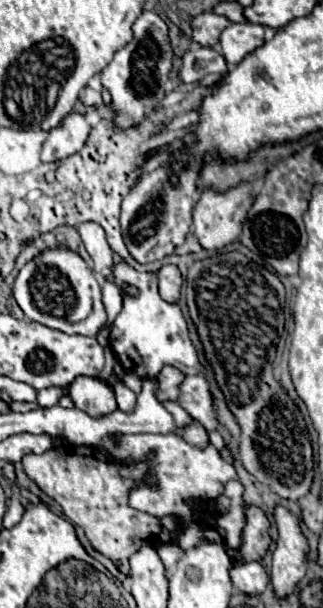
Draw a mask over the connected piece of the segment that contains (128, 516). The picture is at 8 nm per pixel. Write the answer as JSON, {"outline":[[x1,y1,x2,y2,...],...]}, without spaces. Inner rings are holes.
{"outline":[[66,444,60,448,52,448,40,456,26,454,22,458,22,466,28,478,36,482,36,486,46,496,50,496,62,506,66,518,84,530,92,548,108,556,114,566,126,576,130,574,128,560,132,554,136,554,146,544,156,542,158,546,162,542,170,542,178,534,178,520,174,516,158,520,128,506,128,492,146,474,144,464,116,464,96,448]]}

